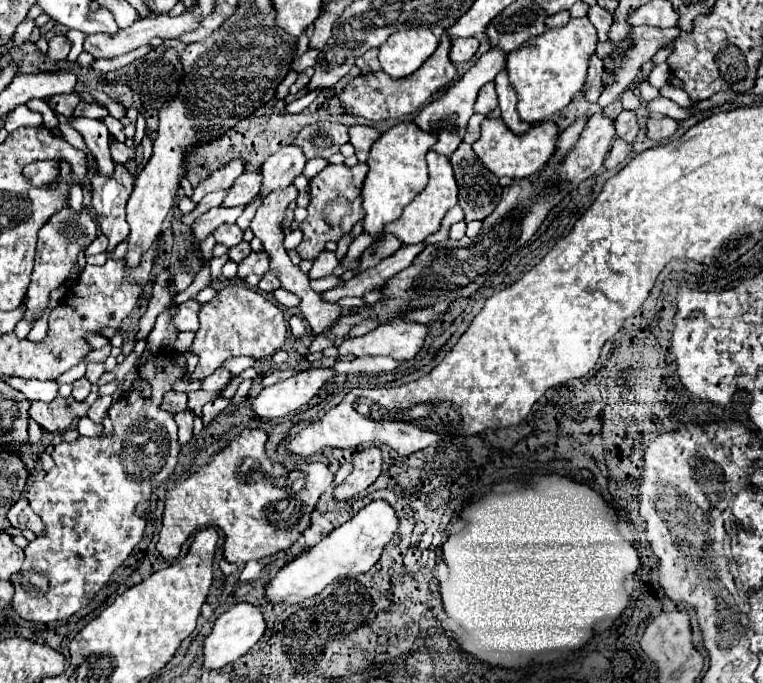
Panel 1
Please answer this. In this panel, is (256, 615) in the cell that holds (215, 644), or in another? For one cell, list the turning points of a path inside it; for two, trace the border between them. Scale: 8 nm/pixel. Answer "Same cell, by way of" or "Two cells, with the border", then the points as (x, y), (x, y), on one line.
Same cell, by way of (235, 638)

